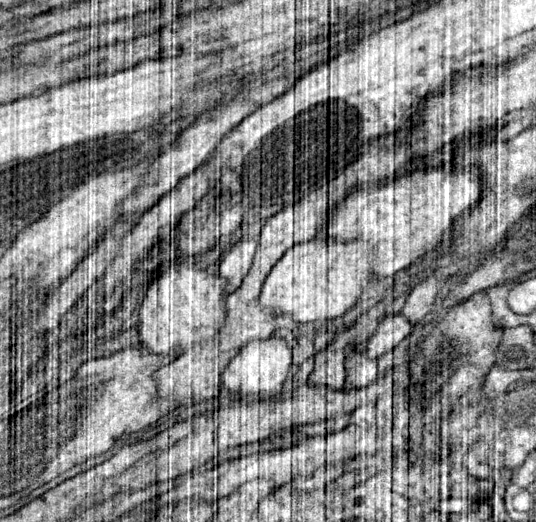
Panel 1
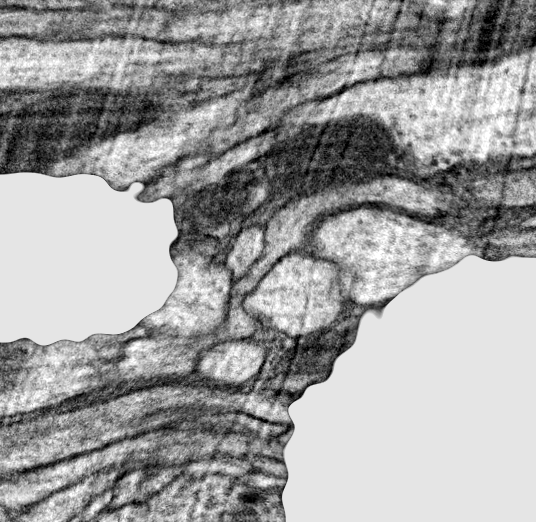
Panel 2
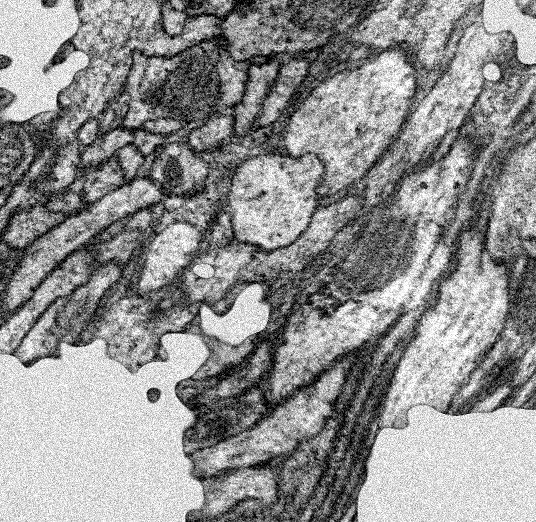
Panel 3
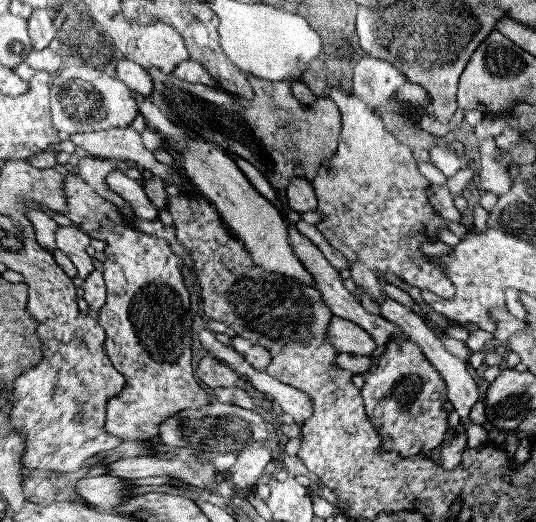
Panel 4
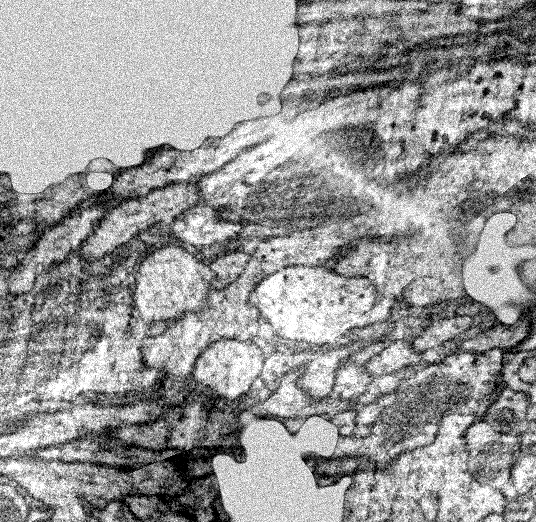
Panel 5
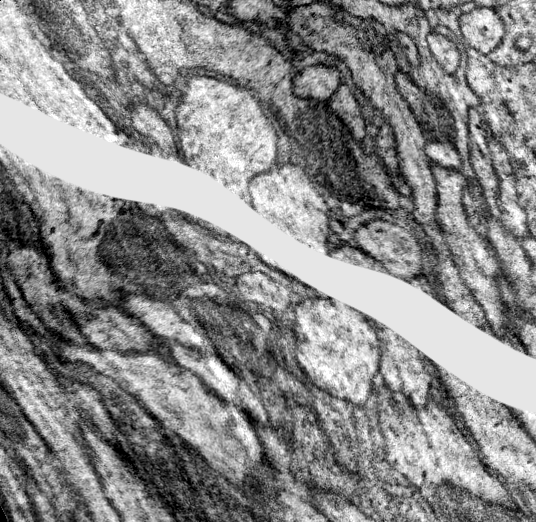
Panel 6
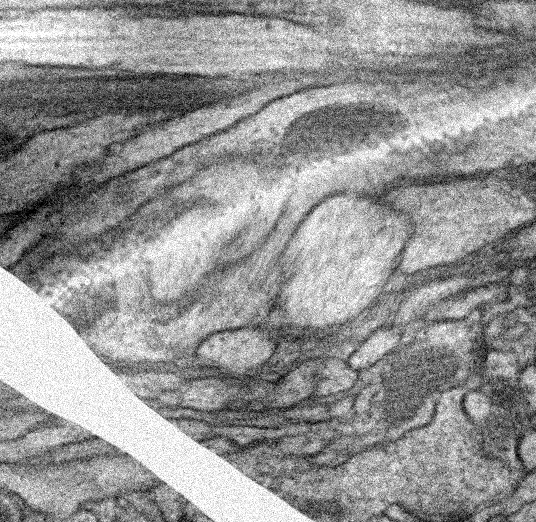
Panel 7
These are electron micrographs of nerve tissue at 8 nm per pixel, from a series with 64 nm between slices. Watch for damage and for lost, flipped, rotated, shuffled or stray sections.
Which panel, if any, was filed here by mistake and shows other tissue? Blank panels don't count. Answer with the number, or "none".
4

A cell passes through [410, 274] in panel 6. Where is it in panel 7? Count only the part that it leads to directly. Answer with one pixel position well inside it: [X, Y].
[239, 352]

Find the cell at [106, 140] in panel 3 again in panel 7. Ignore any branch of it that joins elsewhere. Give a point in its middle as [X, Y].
[302, 446]

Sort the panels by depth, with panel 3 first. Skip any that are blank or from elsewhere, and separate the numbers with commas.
3, 7, 5, 1, 2, 6

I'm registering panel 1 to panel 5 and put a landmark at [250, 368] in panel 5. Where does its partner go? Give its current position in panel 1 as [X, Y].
[280, 358]

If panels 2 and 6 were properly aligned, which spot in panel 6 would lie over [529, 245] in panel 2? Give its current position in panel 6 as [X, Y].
[154, 40]

